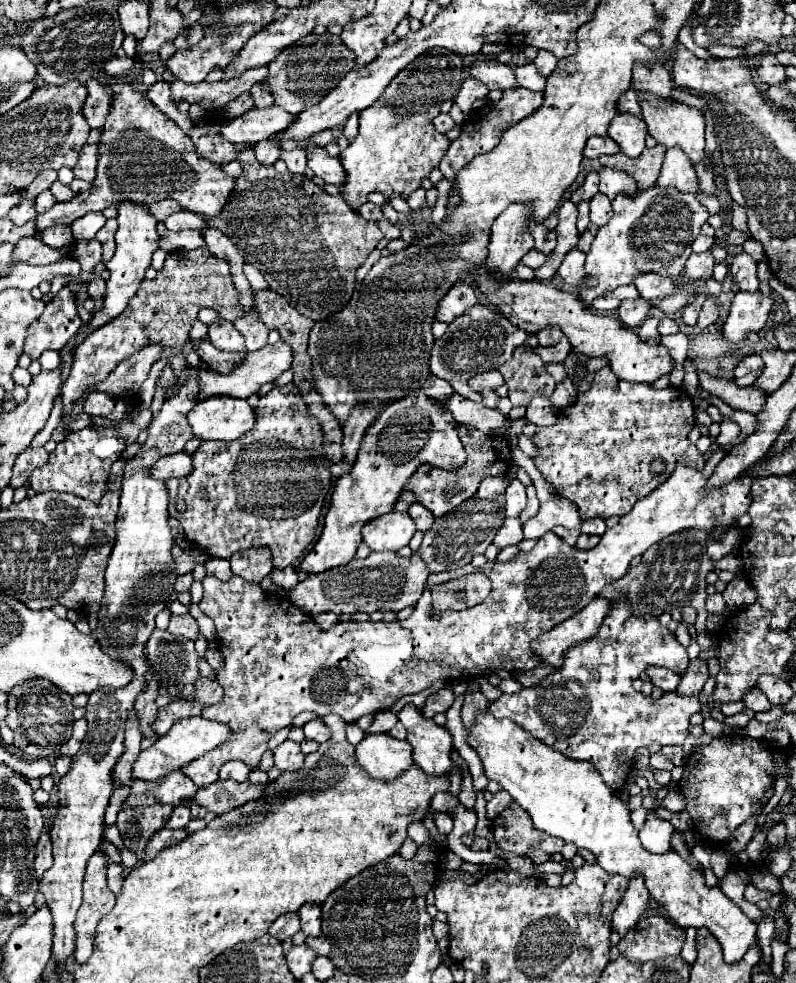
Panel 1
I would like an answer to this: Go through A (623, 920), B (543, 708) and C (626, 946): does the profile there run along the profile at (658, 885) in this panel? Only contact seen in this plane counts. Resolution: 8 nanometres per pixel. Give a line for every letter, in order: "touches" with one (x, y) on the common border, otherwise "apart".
A: touches (644, 883)
B: touches (555, 749)
C: touches (675, 923)

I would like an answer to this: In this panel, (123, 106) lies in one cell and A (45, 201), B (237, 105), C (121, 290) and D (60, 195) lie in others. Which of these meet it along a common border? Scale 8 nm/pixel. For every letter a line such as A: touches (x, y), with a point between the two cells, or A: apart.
A: touches (46, 210)
B: touches (199, 153)
C: touches (132, 201)
D: touches (66, 201)

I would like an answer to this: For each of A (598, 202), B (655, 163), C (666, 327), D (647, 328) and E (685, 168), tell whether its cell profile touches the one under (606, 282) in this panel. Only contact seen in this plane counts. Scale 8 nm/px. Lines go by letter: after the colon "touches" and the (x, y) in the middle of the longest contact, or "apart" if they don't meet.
A: touches (610, 216)
B: touches (646, 188)
C: apart
D: apart
E: touches (675, 188)

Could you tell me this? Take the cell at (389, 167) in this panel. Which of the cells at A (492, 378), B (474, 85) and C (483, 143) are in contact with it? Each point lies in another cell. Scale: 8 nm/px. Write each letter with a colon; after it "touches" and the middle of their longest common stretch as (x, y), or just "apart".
A: apart
B: touches (459, 89)
C: touches (444, 154)

